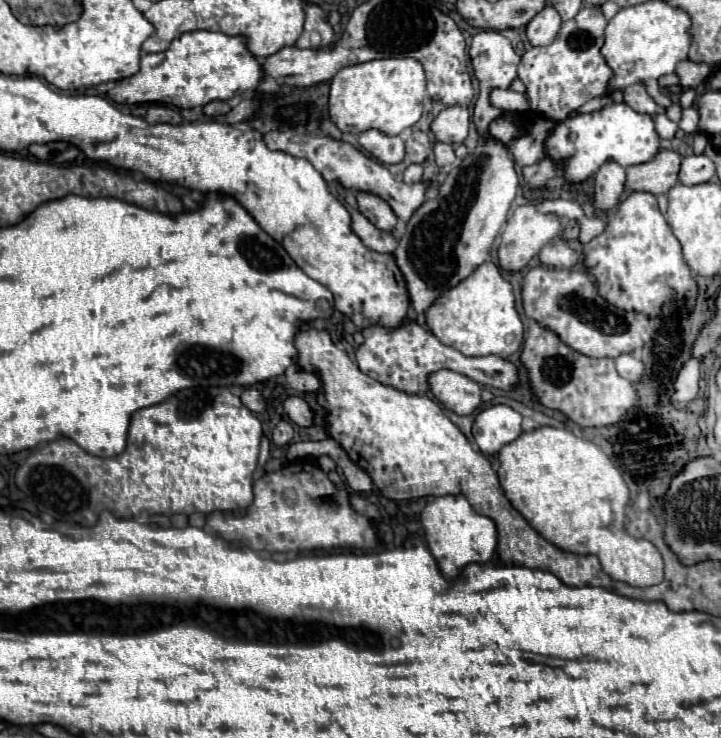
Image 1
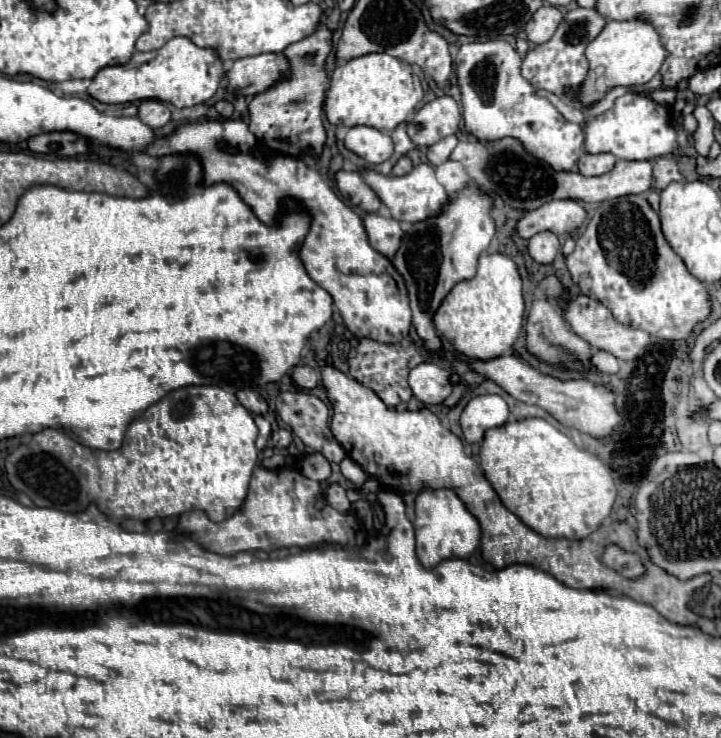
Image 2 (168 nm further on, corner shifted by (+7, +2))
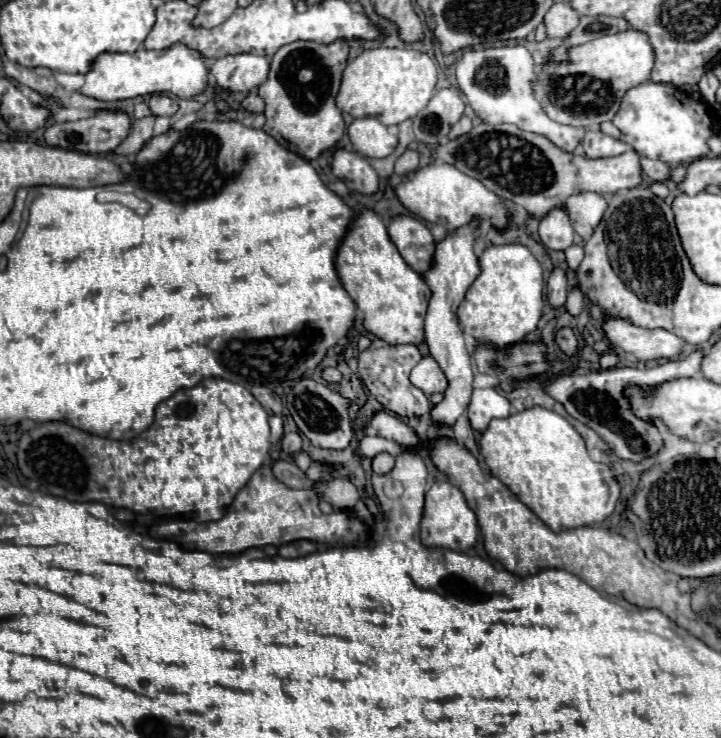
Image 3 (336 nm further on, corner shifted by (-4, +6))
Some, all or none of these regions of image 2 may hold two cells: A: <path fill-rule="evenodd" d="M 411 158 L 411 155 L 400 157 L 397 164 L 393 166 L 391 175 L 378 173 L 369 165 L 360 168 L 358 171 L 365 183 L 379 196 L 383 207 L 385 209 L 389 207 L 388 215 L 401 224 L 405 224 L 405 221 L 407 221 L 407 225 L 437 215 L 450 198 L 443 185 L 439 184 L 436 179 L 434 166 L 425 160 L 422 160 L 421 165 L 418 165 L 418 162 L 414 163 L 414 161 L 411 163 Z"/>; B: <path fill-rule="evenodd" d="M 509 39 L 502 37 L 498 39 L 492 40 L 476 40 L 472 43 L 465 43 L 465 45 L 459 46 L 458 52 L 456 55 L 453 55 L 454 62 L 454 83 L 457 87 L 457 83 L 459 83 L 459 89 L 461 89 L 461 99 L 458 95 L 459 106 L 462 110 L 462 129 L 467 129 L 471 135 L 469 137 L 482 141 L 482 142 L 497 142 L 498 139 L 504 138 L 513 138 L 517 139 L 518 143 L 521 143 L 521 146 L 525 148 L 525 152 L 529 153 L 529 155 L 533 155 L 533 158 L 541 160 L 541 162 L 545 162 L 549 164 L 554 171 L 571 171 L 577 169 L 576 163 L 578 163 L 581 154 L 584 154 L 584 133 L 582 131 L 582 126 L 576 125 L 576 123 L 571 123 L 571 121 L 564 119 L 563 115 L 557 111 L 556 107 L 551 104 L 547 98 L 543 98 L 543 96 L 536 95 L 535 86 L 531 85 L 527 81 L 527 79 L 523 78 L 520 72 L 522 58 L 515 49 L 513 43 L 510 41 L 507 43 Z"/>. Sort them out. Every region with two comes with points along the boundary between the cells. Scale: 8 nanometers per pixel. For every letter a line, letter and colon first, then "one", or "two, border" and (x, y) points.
A: two, border (415, 163), (409, 172), (402, 175), (391, 175)
B: one

